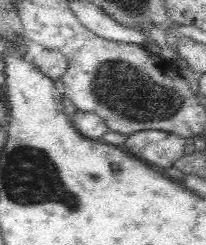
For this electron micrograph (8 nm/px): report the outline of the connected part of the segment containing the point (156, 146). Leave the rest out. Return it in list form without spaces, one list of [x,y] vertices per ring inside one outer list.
[[[159,129],[140,130],[128,136],[125,148],[127,148],[127,152],[135,154],[137,158],[141,158],[145,162],[162,167],[173,167],[173,163],[184,155],[185,139]]]

